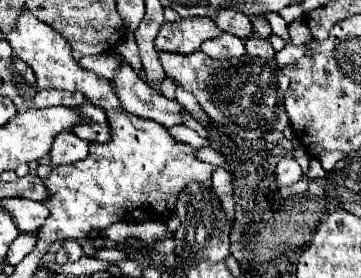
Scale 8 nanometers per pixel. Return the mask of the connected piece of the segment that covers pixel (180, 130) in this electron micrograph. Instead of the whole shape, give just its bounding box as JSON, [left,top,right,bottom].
[167,125,209,149]

